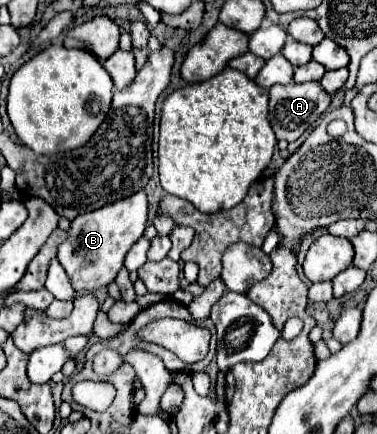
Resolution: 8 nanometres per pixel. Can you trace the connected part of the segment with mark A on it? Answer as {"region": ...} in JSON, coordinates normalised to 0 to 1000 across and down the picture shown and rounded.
{"region":[[[767,191],[767,196],[724,196],[714,205],[714,279],[735,320],[756,320],[767,329],[798,320],[820,297],[836,293],[846,270],[878,237],[878,219],[846,191]]]}

